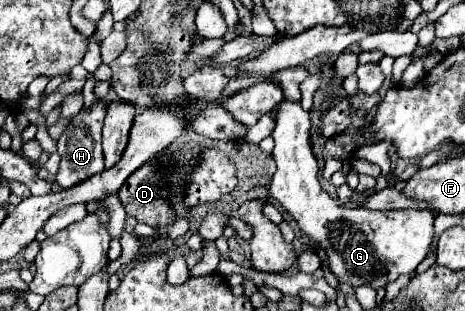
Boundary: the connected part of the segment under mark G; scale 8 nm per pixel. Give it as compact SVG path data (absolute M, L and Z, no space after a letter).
M283 99L275 109L275 127L271 137L275 139L273 159L277 161L277 171L273 175L269 193L273 199L281 203L281 207L293 215L297 221L297 227L307 233L311 239L315 239L323 249L327 249L329 267L337 275L339 281L343 281L349 287L359 285L371 285L375 289L385 287L387 283L395 281L403 273L415 273L417 265L427 257L431 241L433 241L433 221L435 213L427 209L397 209L397 211L371 211L365 207L341 207L335 199L331 199L319 183L319 167L317 159L313 157L311 145L309 145L309 113L301 107L297 101Z

